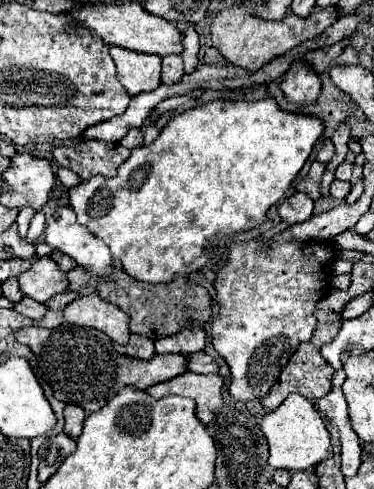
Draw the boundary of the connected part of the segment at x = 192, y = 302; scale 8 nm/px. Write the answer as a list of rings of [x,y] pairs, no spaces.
[[[76,266],[66,274],[66,278],[68,278],[68,290],[74,290],[82,296],[96,292],[96,294],[104,294],[104,300],[112,298],[112,304],[120,306],[130,316],[130,332],[144,334],[150,340],[166,338],[166,336],[180,332],[180,328],[186,324],[186,320],[204,326],[212,314],[212,310],[210,310],[212,298],[208,294],[208,290],[188,282],[184,276],[176,276],[168,284],[152,286],[152,284],[144,284],[140,280],[134,280],[122,268],[116,268],[112,280],[108,282],[108,280],[98,280],[98,278],[90,276],[84,268]]]

